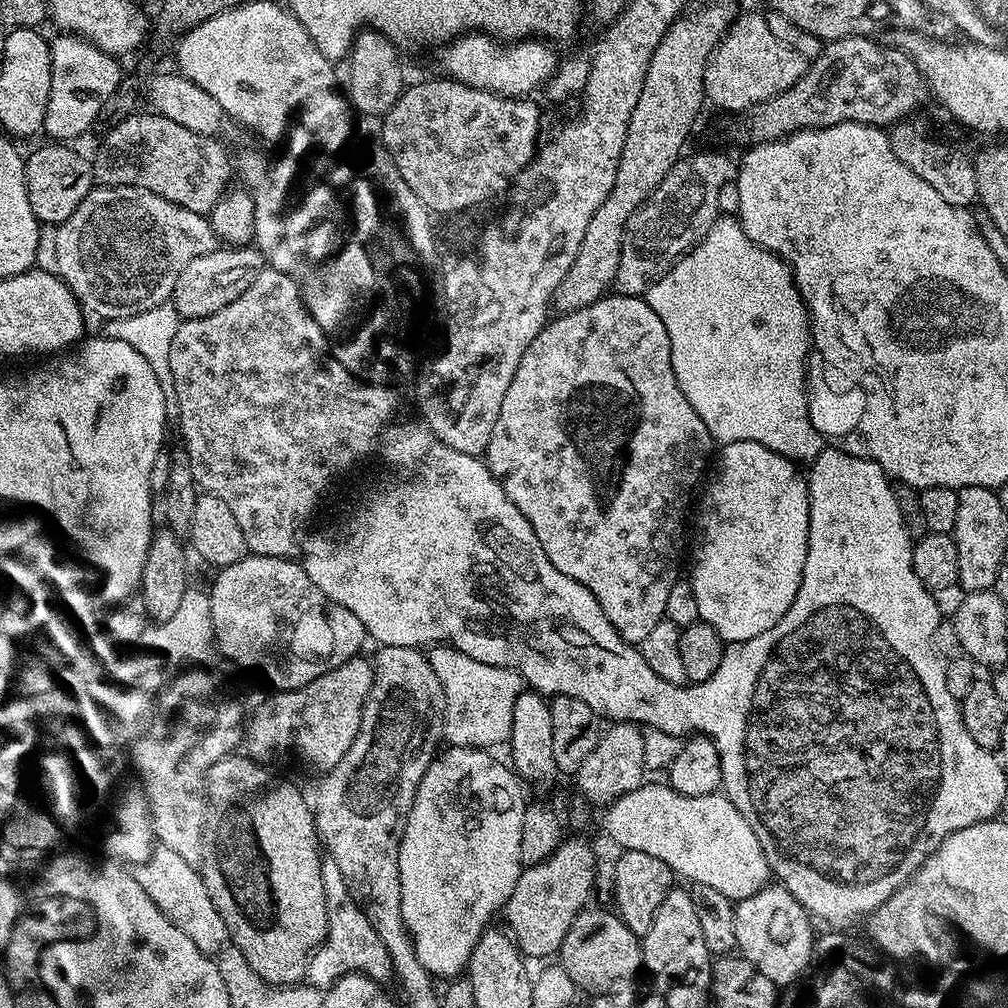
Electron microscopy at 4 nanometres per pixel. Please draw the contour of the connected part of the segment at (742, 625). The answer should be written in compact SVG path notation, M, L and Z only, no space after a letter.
M730 442L719 452L714 460L716 473L704 492L704 505L700 508L700 545L696 548L690 579L700 619L714 626L728 644L741 644L766 634L770 626L778 626L798 594L810 534L808 481L793 461L774 454L774 450L766 450L758 442Z

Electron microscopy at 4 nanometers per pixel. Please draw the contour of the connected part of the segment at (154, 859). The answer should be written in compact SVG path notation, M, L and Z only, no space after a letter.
M160 846L153 851L148 863L135 865L134 875L138 886L146 890L150 902L154 902L154 906L158 906L158 910L162 910L162 914L166 914L166 918L170 918L170 922L174 922L174 926L178 926L178 930L182 930L182 934L186 934L186 938L190 938L190 942L194 942L194 946L198 946L198 950L202 950L204 956L215 958L220 955L223 948L229 947L226 922L222 922L222 914L214 910L214 902L210 902L210 894L206 890L204 880L200 877L199 871L190 866L190 862L174 854L174 850Z

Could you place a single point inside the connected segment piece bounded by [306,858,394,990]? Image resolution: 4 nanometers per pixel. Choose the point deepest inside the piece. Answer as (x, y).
(351, 945)

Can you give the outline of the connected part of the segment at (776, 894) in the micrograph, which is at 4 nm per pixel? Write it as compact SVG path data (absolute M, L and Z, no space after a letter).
M779 882L765 884L758 894L735 905L734 925L739 955L749 960L757 972L766 974L778 986L792 984L812 964L814 957L813 917Z

